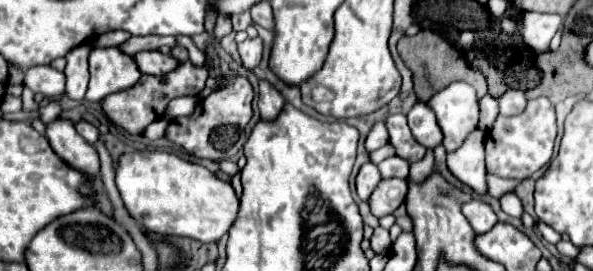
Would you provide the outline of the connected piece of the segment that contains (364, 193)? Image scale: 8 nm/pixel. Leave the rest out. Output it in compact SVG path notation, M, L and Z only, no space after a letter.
M366 162L366 164L360 168L358 176L356 176L356 192L358 192L360 200L368 200L378 182L380 182L380 172L378 172L378 168L376 168L372 162Z

